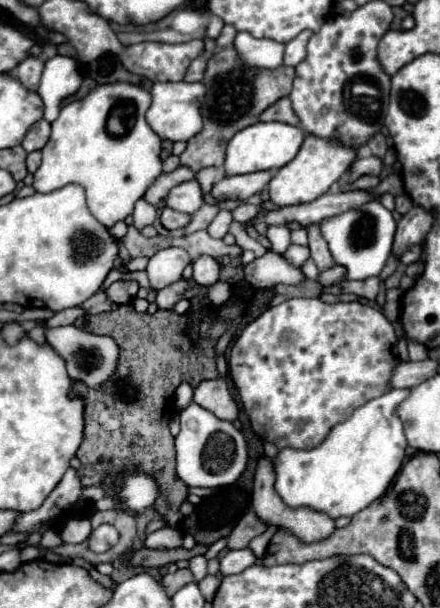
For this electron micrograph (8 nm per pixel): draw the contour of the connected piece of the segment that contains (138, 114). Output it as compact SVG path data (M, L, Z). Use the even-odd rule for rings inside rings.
M123 81L97 85L83 99L67 103L51 123L51 137L41 149L43 161L35 171L35 191L51 193L69 183L79 183L87 193L91 215L107 229L131 215L135 201L161 175L161 139L145 121L149 105L151 93L147 89ZM119 105L131 105L133 115L125 123L127 133L115 137L107 131L107 119Z

